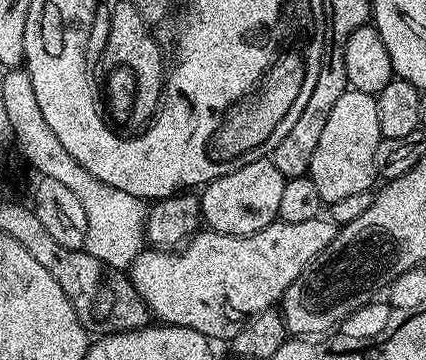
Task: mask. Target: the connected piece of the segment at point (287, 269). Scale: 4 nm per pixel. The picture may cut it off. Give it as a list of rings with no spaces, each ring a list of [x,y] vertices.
[[[321,216],[305,220],[302,224],[286,224],[279,220],[271,222],[253,234],[220,234],[217,230],[201,229],[188,239],[183,248],[175,252],[145,248],[141,250],[130,267],[130,277],[138,296],[156,314],[161,323],[190,328],[209,340],[230,340],[252,318],[263,310],[273,309],[283,299],[284,293],[304,275],[304,270],[334,240],[337,232],[335,222]]]

